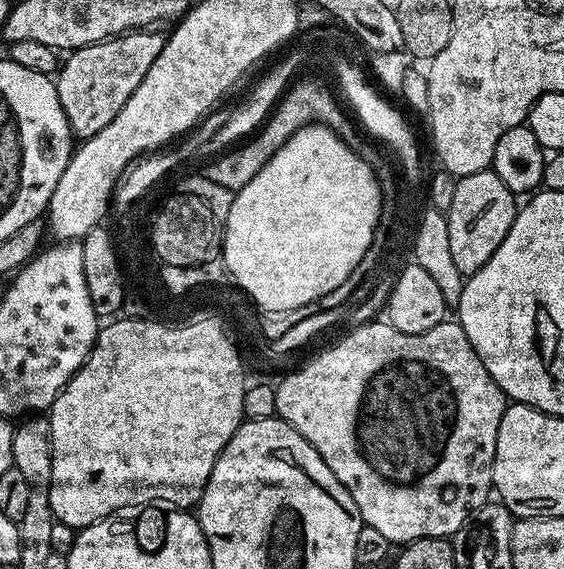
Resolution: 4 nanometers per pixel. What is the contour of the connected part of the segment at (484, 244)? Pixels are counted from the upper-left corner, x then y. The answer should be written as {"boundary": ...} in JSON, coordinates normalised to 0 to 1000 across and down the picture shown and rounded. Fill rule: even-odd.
{"boundary":[[[876,299],[848,301],[837,308],[823,308],[809,325],[803,360],[789,374],[796,409],[798,443],[803,445],[805,464],[823,487],[833,487],[840,476],[853,473],[874,445],[895,424],[902,402],[913,387],[917,369],[915,337],[902,334],[881,311]]]}

